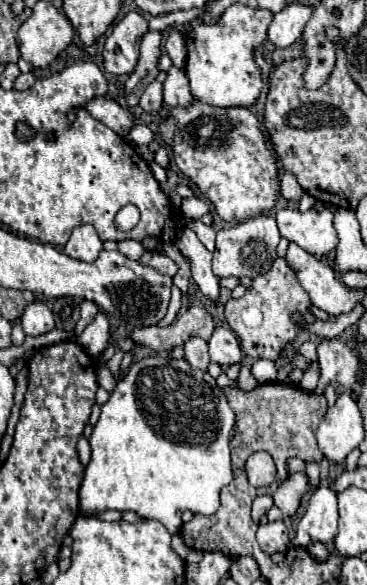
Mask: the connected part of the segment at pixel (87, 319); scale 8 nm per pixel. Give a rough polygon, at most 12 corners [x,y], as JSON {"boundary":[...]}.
{"boundary":[[86,300],[80,305],[80,319],[74,333],[80,335],[93,321],[99,309]]}

